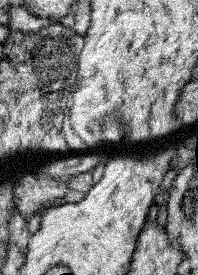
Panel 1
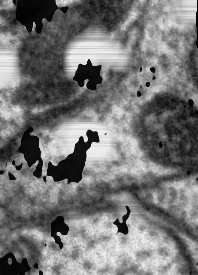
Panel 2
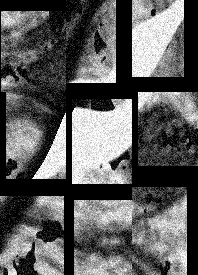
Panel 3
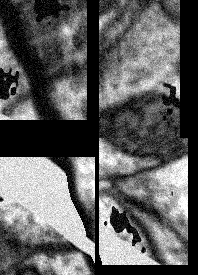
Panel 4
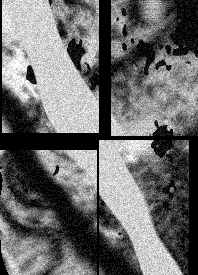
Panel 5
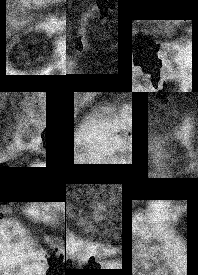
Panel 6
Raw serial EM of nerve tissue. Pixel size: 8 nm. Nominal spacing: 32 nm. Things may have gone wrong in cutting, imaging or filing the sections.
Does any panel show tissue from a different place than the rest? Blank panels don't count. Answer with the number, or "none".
1

